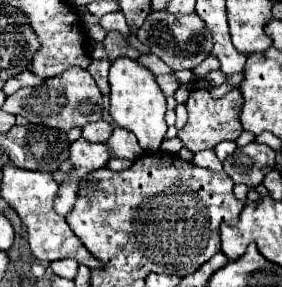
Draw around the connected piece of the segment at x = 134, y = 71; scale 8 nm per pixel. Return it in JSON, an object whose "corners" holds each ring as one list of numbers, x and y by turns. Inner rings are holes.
{"corners":[[119,57,117,61,111,63,109,85,111,85,111,93,109,93,109,99,111,99,109,105,111,107,109,107,109,113,111,113,113,121,119,127,129,129,137,137,137,141,139,141,143,151,147,151,147,153,159,151,161,141,163,141,165,131,167,131,167,123,163,119,163,115,167,111,167,103,165,103,165,95,161,93,159,85,155,83,153,73,149,69,141,67,133,59]]}

